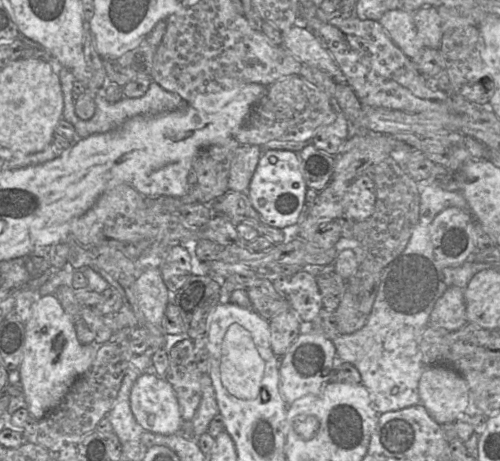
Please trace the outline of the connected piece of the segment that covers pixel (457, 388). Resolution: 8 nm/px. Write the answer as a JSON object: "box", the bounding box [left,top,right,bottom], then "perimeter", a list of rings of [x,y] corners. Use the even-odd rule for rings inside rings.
{"box":[418,366,470,425],"perimeter":[[[446,366],[425,367],[418,389],[420,403],[439,425],[455,422],[470,402],[470,390],[465,378]]]}

